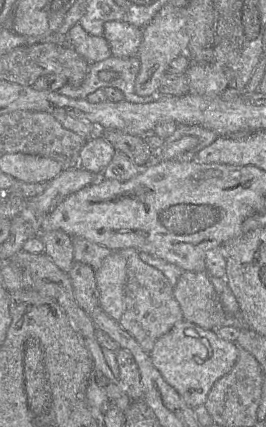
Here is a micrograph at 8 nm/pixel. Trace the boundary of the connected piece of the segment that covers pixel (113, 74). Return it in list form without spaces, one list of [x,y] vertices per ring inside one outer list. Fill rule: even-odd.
[[[137,55],[126,58],[111,56],[91,64],[80,86],[66,84],[57,92],[73,99],[86,99],[98,89],[111,87],[120,90],[125,100],[131,103],[149,103],[157,100],[158,92],[145,97],[135,93],[135,80],[139,70],[140,61]]]

